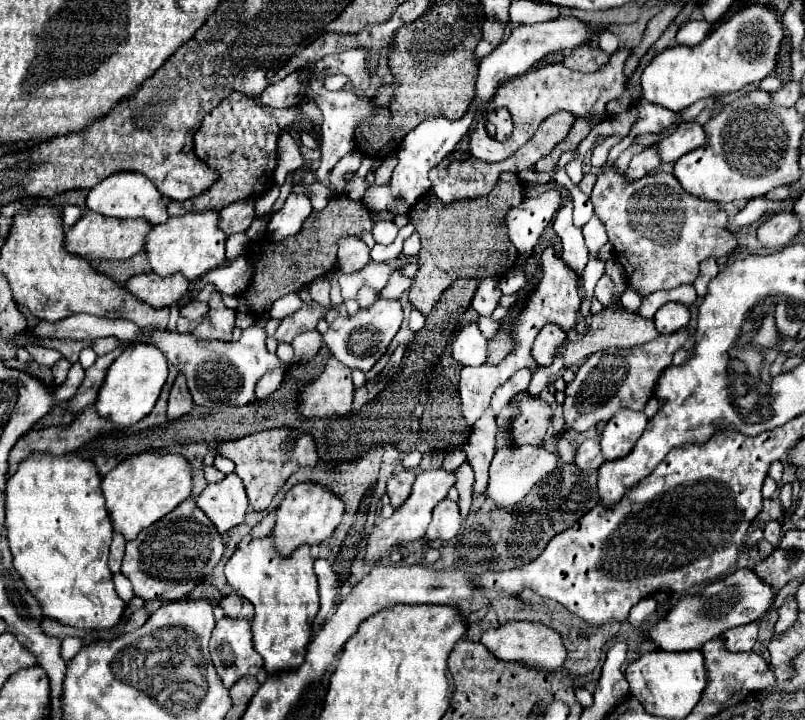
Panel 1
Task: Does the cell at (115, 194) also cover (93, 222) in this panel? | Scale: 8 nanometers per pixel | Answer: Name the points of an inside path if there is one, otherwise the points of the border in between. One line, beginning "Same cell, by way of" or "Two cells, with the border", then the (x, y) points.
Two cells, with the border (86, 209), (109, 217), (116, 217), (121, 219), (145, 219), (145, 221), (148, 221), (152, 226)

